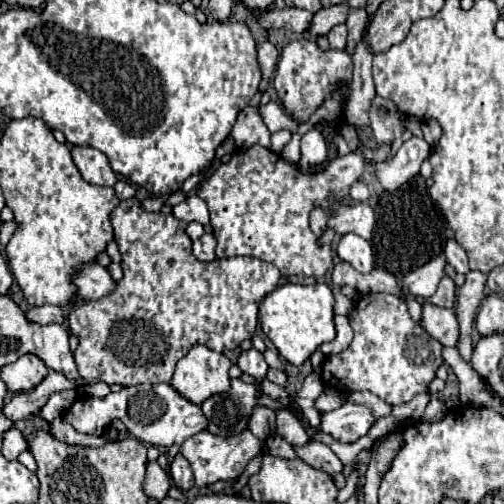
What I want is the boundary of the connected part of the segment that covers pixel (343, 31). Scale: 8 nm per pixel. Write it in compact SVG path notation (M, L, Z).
M339 24L339 26L333 26L331 32L327 34L329 38L329 46L335 48L335 50L345 50L347 48L347 26L345 24Z

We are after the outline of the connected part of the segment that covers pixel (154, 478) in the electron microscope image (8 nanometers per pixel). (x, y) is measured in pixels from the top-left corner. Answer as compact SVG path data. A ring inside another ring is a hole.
M149 462L145 484L143 484L145 496L155 498L155 500L163 500L167 496L169 488L171 488L171 480L169 480L167 472L157 462Z

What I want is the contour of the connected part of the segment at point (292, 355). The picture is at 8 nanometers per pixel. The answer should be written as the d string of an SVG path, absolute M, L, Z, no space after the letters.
M281 284L259 302L259 322L265 336L277 346L279 354L293 366L301 366L323 342L335 338L331 288L327 284Z

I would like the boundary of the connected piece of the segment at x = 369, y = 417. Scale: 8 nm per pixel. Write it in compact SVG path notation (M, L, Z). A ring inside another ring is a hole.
M345 402L343 406L321 414L319 430L331 434L339 442L357 442L369 432L373 424L375 418L369 408Z

